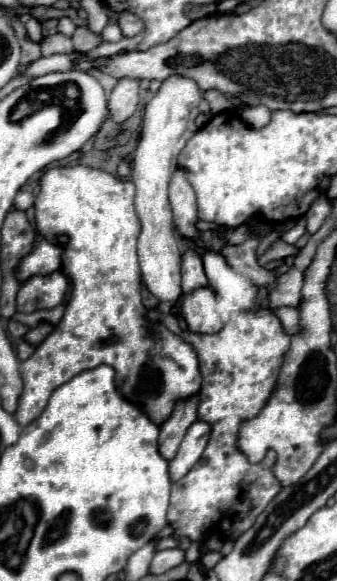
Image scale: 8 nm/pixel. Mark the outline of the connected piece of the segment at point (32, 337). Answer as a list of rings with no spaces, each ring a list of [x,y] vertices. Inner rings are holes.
[[[38,324],[36,328],[32,328],[32,330],[24,336],[24,340],[26,340],[28,344],[32,344],[32,346],[38,346],[38,344],[44,340],[44,336],[48,336],[48,332],[52,332],[52,326],[50,326],[50,324]]]

